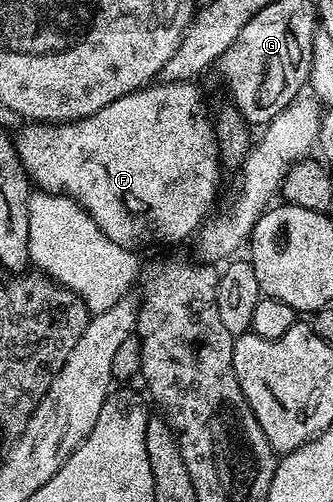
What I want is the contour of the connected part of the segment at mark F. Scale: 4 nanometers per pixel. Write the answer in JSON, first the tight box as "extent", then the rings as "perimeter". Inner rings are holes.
{"extent":[16,80,224,250],"perimeter":[[[184,80],[154,82],[137,92],[129,92],[127,96],[116,98],[116,102],[104,106],[104,110],[96,110],[96,114],[83,120],[74,120],[70,124],[27,123],[22,126],[26,128],[19,127],[16,132],[20,162],[24,162],[26,173],[41,191],[56,192],[78,201],[79,206],[96,222],[96,226],[100,226],[100,230],[104,230],[104,234],[112,238],[112,242],[131,250],[146,248],[150,243],[178,244],[181,240],[188,239],[190,235],[193,237],[211,215],[215,207],[213,206],[214,199],[218,196],[218,179],[224,175],[224,169],[220,163],[218,139],[214,136],[214,126],[211,117],[206,117],[206,108],[202,105],[202,92],[196,85],[197,83]]]}

